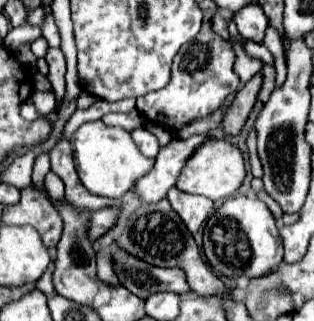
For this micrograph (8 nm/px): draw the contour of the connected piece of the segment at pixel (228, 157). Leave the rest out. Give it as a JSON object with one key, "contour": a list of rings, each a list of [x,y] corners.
{"contour":[[[210,139],[190,157],[188,165],[180,173],[176,187],[192,195],[202,195],[212,201],[220,201],[234,195],[240,189],[244,177],[246,177],[246,165],[242,151],[226,139]]]}

